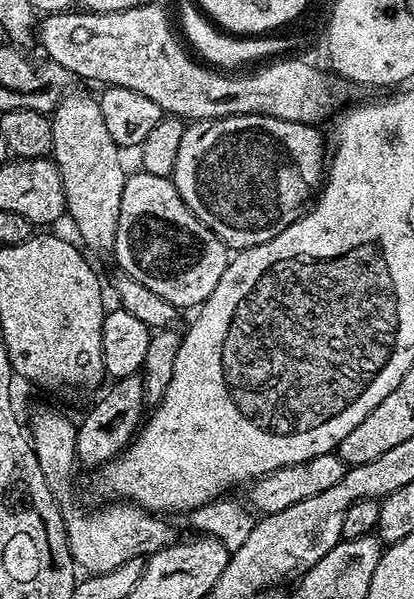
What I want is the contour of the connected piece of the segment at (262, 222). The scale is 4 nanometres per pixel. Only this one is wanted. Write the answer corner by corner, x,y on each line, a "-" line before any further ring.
226,116
220,120
197,120
188,123
182,134
181,147
177,150
177,162
173,173
175,189
179,191
185,206
189,206
191,213
206,228
213,230
213,234
217,234
217,238
221,238
221,242
227,245
228,249
242,250
269,242
273,238
277,238
277,234
281,234
281,230
285,230
293,221
303,215
324,183
325,152
323,156
323,136
319,131
318,127
309,124
285,122
281,118
273,118
272,116

